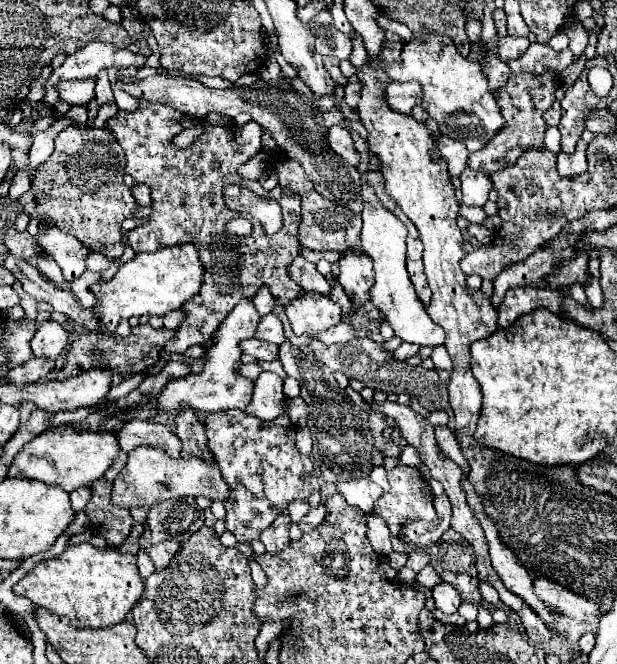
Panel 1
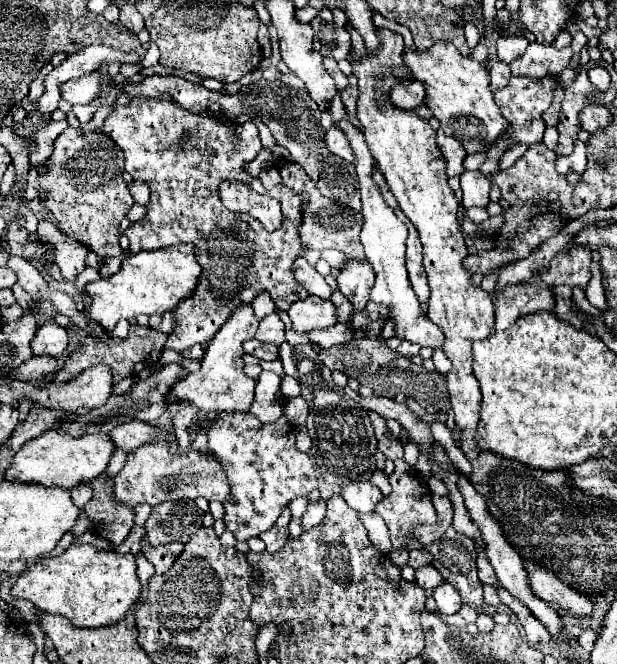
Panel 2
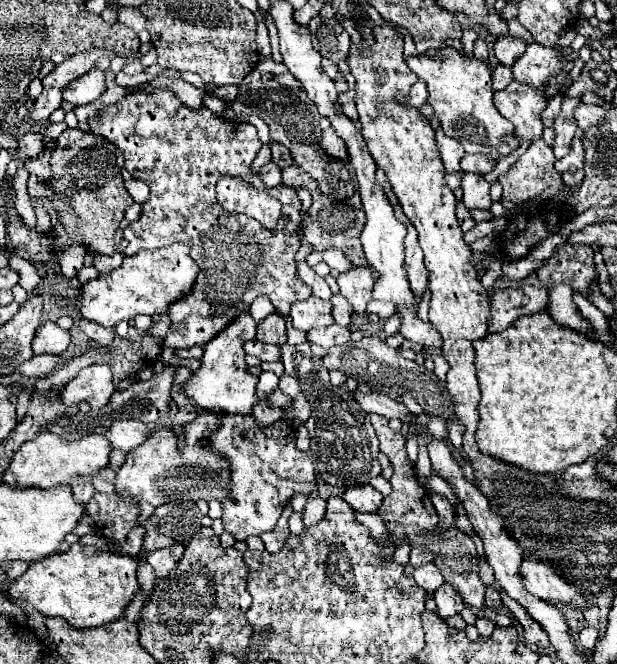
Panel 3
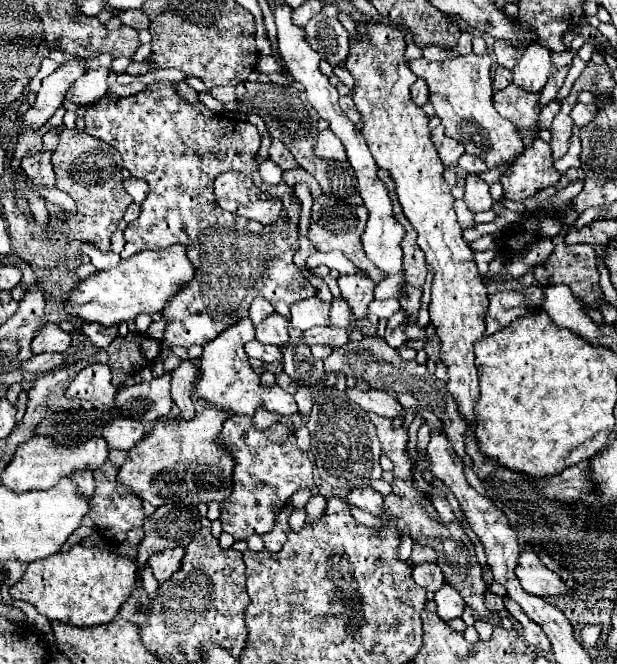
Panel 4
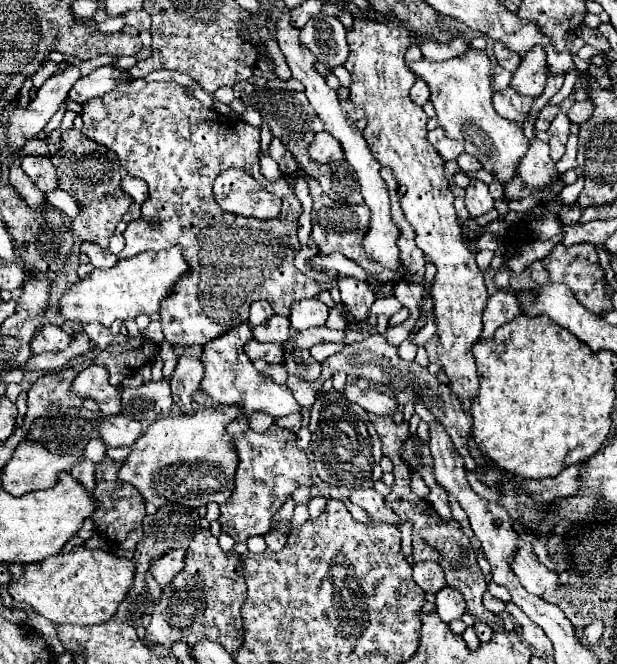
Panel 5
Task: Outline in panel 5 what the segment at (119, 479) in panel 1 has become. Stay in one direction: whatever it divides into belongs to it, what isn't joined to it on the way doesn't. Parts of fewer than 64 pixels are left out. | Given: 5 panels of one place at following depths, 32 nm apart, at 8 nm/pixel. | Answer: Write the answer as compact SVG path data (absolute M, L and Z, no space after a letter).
M210 406L198 410L194 416L166 416L152 422L132 446L132 452L118 470L118 478L132 484L142 498L156 508L166 504L184 504L190 508L210 502L224 504L232 494L238 464L224 426L240 414L242 412L232 406Z

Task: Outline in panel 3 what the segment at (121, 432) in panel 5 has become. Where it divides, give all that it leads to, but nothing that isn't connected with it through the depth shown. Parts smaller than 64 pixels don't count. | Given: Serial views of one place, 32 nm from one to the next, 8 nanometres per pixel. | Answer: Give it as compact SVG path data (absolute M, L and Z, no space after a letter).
M124 420L124 422L114 422L110 430L106 432L106 438L114 448L120 448L124 452L130 452L132 448L140 446L148 436L152 436L152 428L148 428L140 420Z

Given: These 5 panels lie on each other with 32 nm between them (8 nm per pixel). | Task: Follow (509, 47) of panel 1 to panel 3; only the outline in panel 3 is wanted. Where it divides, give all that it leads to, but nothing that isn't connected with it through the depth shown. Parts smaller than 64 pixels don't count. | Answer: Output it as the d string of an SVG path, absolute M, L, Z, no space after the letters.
M500 36L494 42L494 52L498 62L512 66L526 50L526 42L522 38L512 38L512 36Z

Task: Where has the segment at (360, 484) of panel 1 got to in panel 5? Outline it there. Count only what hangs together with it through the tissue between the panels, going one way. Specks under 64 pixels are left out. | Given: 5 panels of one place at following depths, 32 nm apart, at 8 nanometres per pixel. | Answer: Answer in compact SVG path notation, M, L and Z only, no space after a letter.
M360 488L360 490L354 490L350 494L350 502L364 508L372 520L378 520L378 522L388 522L388 524L396 524L398 518L392 510L388 510L384 506L384 496L378 494L374 488Z

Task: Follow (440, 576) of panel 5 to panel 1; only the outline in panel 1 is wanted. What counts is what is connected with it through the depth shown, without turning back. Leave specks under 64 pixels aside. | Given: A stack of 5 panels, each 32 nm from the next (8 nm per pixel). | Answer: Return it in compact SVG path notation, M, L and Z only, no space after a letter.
M426 566L426 568L422 568L422 570L416 574L416 582L422 584L422 586L426 586L426 588L434 588L434 586L440 584L442 580L440 580L440 576L436 574L436 570L434 570L432 566Z

